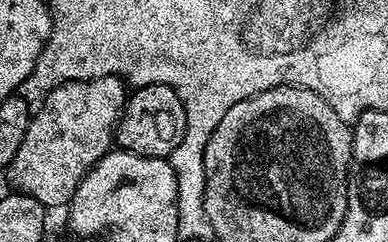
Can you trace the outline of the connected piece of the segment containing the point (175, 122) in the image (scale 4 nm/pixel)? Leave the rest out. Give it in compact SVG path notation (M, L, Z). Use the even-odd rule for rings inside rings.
M140 85L137 91L127 96L124 111L120 115L120 121L116 124L115 142L125 151L133 151L136 155L155 155L157 157L168 157L184 139L186 133L186 109L184 102L178 97L170 85Z

